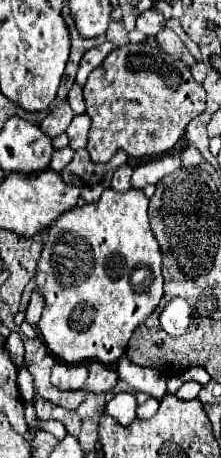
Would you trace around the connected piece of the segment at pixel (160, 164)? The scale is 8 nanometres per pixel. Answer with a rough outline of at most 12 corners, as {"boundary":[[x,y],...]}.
{"boundary":[[179,156],[159,160],[135,168],[133,188],[157,184],[163,176],[181,166]]}

